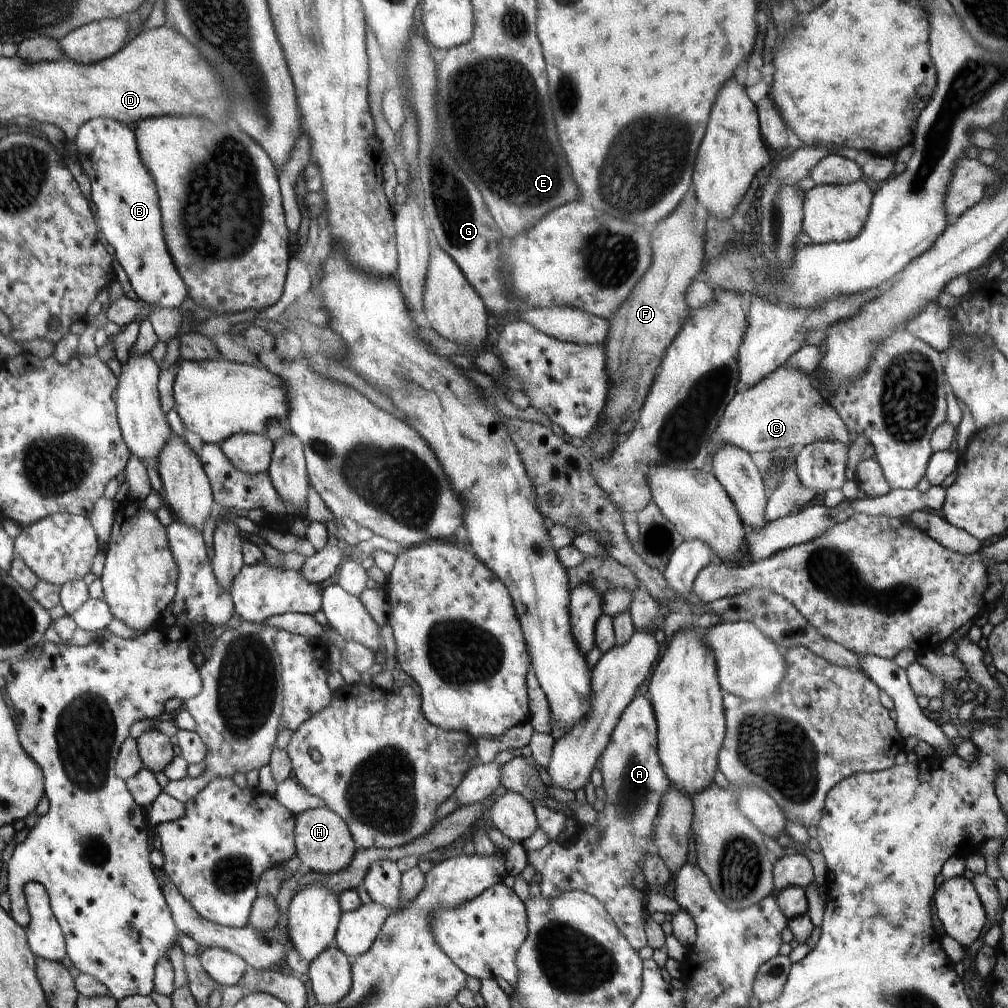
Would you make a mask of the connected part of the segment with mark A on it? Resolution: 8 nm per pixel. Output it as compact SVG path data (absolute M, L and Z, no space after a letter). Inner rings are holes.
M636 693L631 704L624 709L622 716L618 719L610 735L610 742L604 749L603 756L600 757L601 786L604 788L606 797L603 800L605 802L603 810L597 812L596 826L581 826L580 834L572 843L564 846L550 841L541 850L526 851L528 866L533 866L535 874L540 874L538 886L544 898L558 898L561 894L566 894L571 890L584 891L595 896L611 913L624 938L627 938L636 950L646 946L644 906L642 906L642 898L646 894L646 880L642 874L642 860L645 865L646 846L648 846L648 842L652 844L652 834L655 834L652 820L656 818L656 814L659 814L663 796L671 785L668 775L664 772L664 767L660 764L658 730L655 710L652 710L651 701L642 694ZM600 860L604 860L602 870L606 866L610 866L610 870L614 870L612 872L614 876L610 876L610 872L606 872L606 870L602 874L598 874Z

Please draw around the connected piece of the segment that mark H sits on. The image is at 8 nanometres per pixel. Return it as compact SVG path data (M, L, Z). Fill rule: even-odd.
M326 807L303 811L297 815L295 826L296 855L313 873L334 874L351 865L356 851L355 839L350 836L351 829L339 814Z

